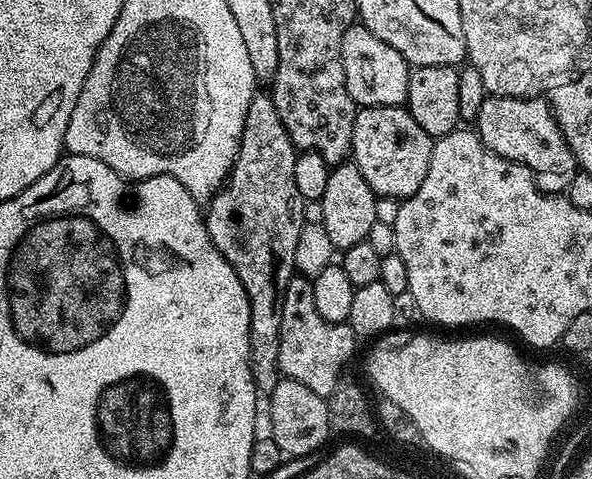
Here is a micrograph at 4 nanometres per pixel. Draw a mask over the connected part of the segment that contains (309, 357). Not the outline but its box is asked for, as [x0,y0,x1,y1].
[279,274,359,395]

